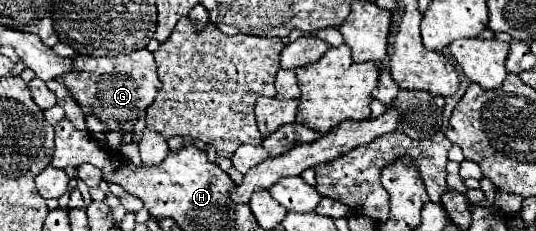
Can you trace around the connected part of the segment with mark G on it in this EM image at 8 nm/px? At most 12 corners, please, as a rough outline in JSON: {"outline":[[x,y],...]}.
{"outline":[[151,52],[81,56],[57,82],[129,132],[161,90]]}

